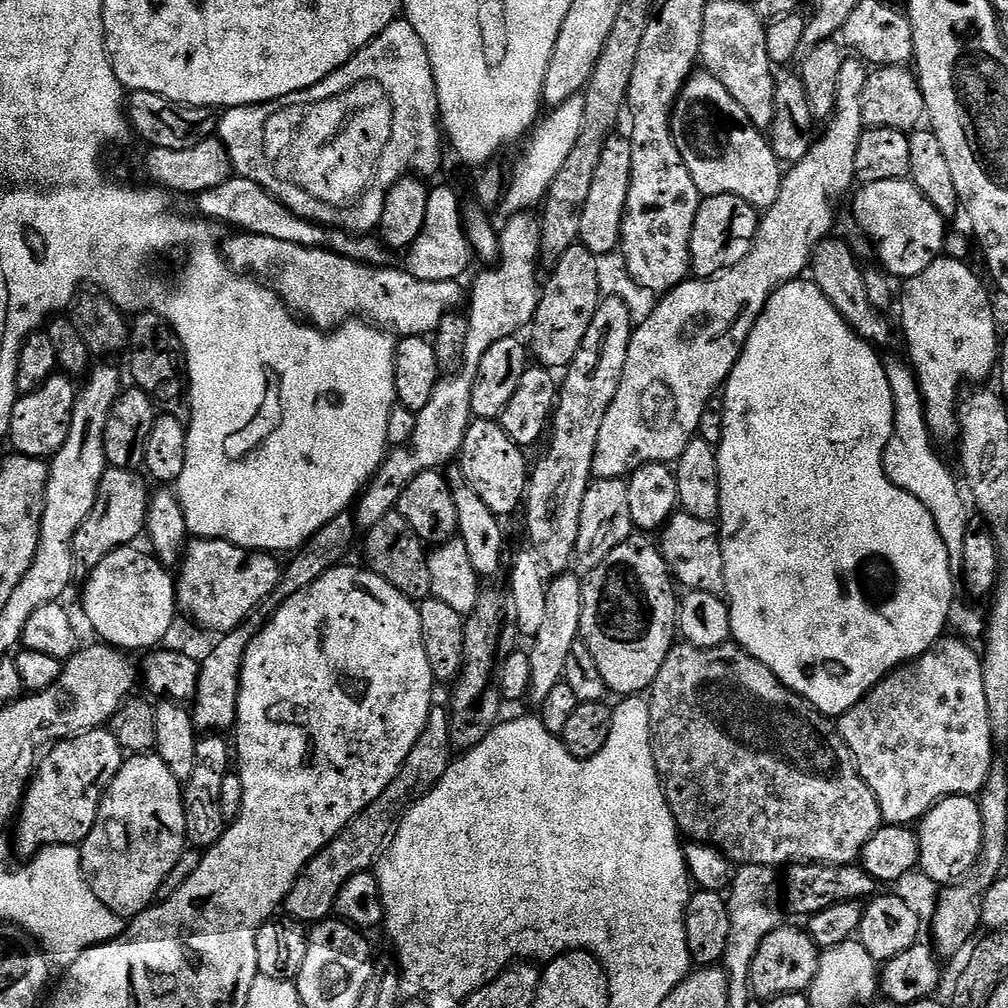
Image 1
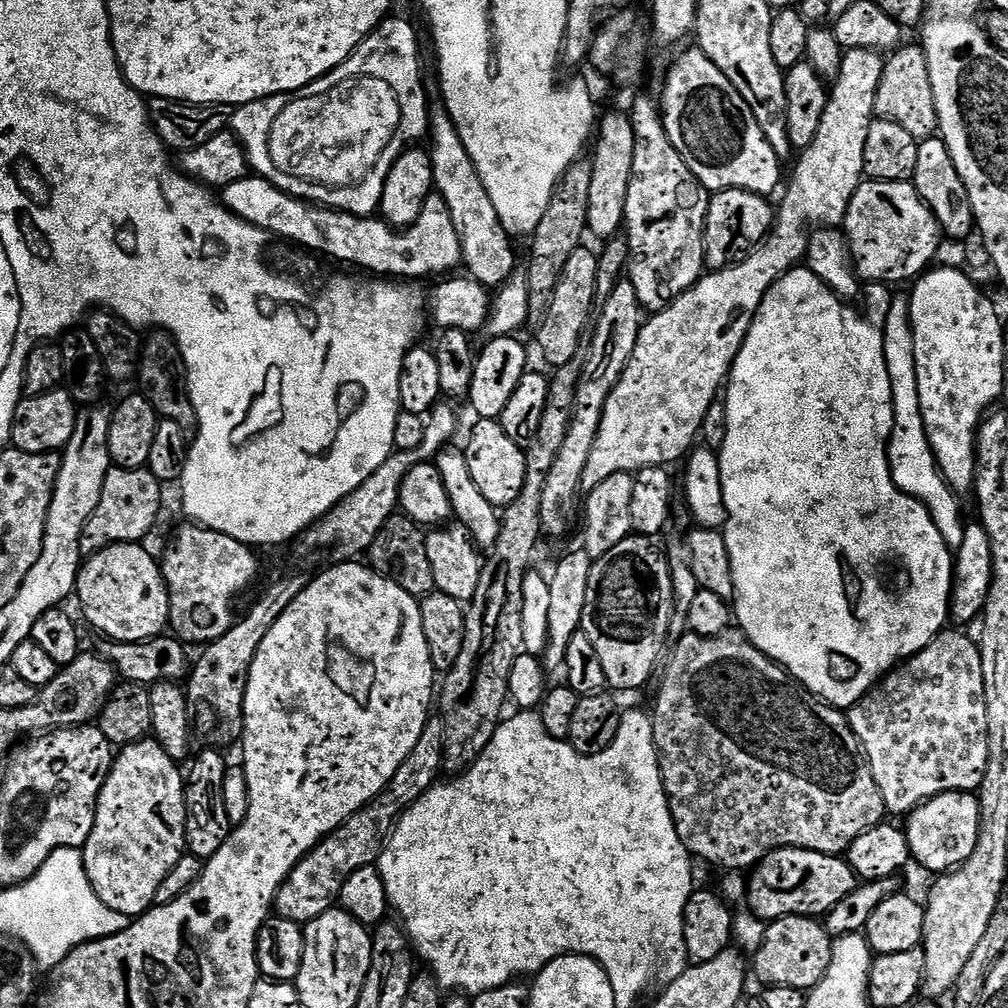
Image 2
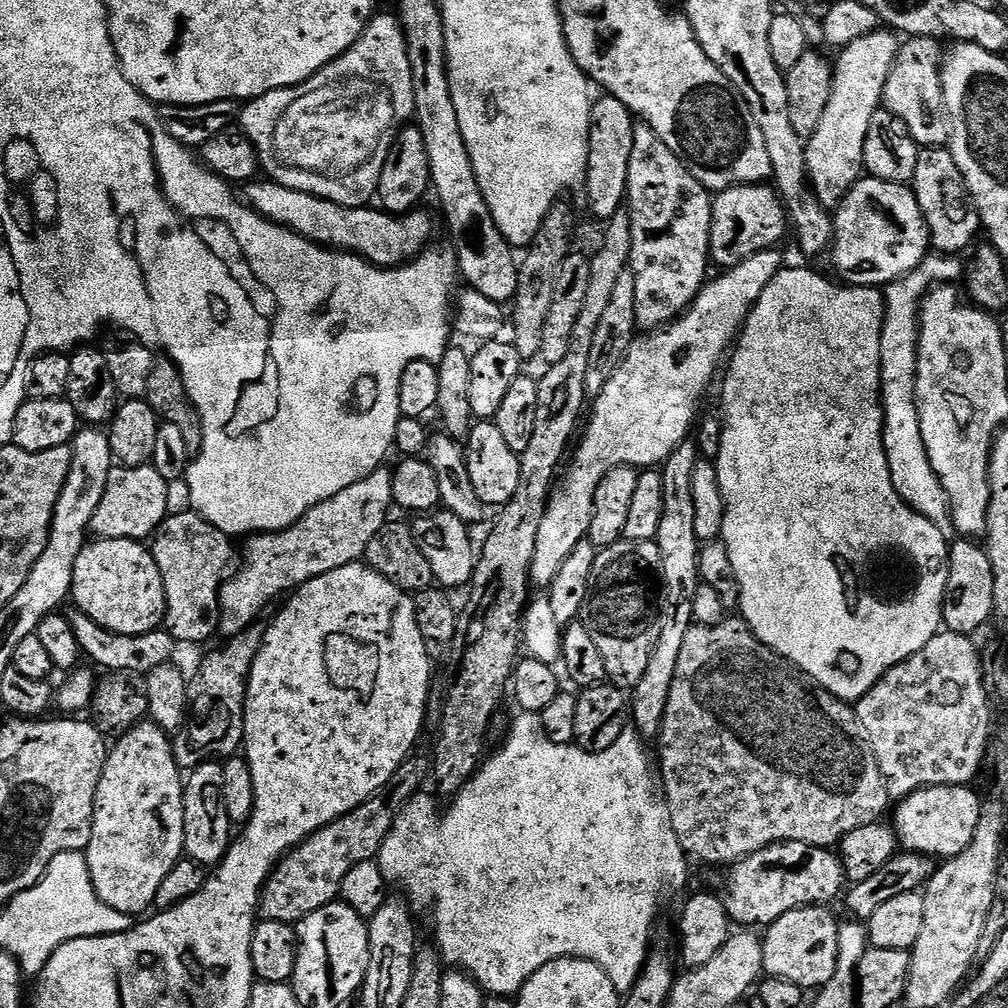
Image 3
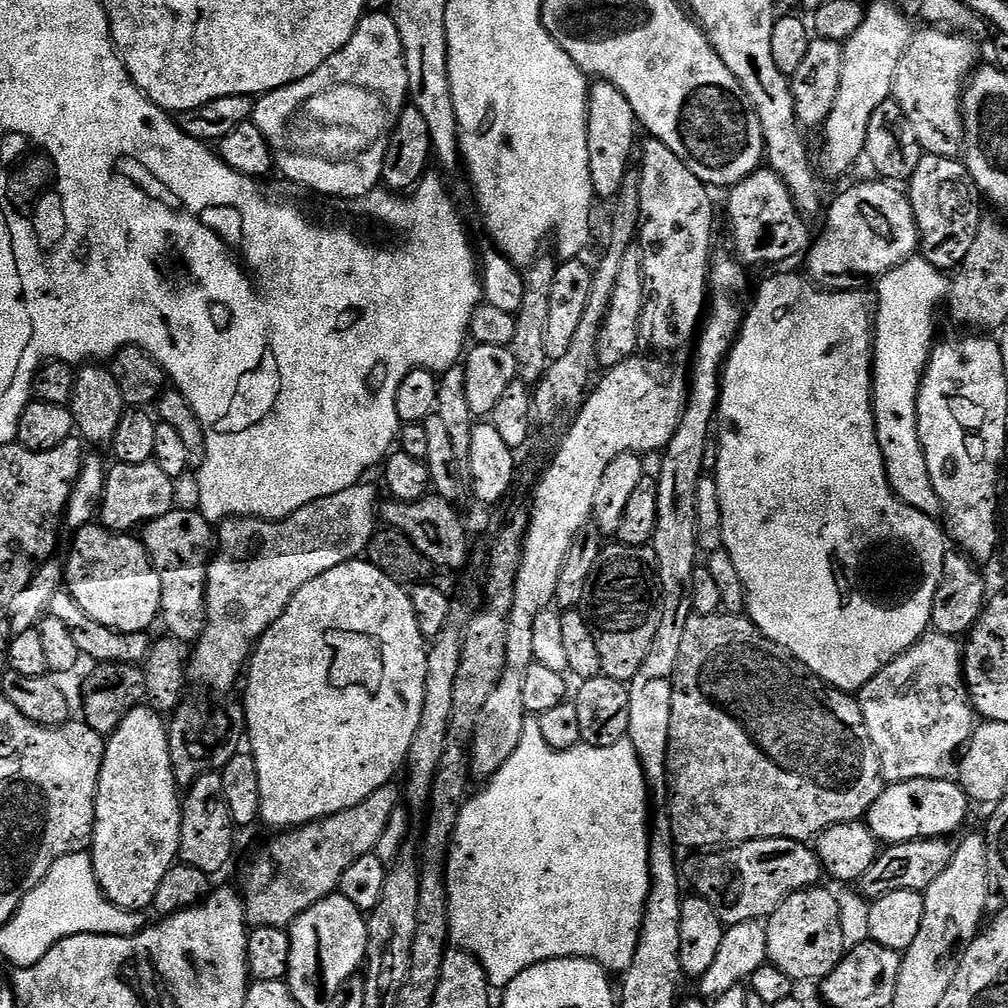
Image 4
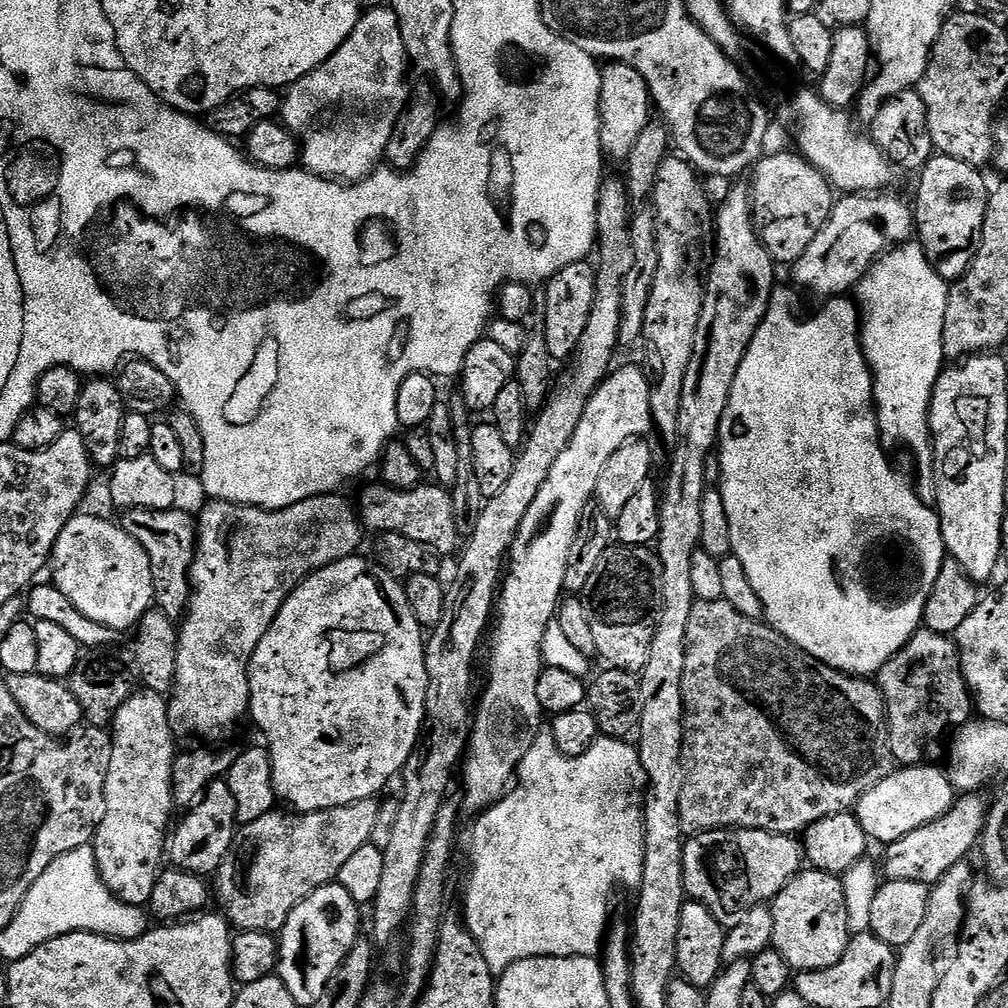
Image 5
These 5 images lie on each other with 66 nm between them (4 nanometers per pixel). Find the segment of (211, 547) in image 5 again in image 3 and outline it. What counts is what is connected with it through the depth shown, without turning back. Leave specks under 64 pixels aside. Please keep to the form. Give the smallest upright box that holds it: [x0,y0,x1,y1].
[219,466,393,637]

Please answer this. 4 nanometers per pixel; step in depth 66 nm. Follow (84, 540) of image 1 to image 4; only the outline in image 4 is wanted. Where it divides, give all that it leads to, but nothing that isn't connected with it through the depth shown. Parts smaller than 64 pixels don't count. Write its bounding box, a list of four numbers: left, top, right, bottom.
[99,459,177,533]

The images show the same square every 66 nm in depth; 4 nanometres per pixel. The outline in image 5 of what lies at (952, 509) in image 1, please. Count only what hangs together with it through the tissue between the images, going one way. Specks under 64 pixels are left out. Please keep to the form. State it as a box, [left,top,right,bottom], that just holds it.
[854,242,950,502]

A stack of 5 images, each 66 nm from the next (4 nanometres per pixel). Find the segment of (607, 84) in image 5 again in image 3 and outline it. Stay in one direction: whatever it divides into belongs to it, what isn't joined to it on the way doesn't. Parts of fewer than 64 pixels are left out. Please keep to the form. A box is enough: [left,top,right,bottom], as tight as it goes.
[583,94,637,222]

